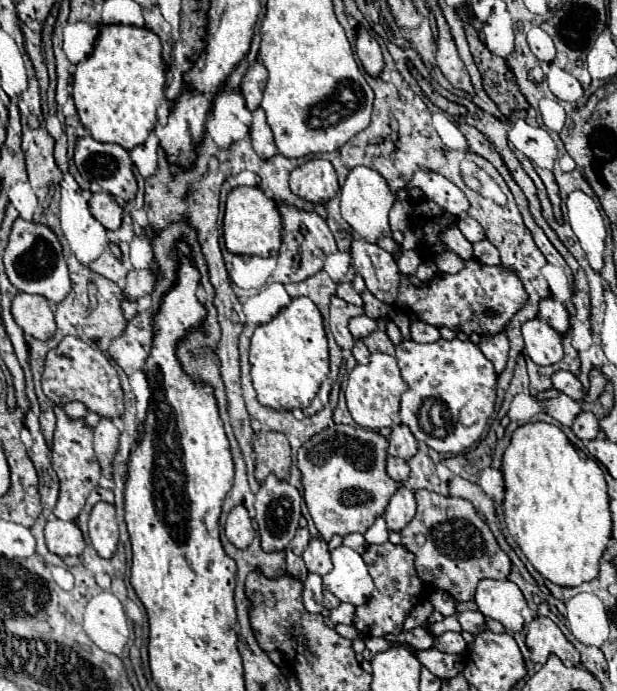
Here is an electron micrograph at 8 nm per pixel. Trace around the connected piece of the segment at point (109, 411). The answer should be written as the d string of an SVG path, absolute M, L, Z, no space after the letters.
M63 337L63 341L51 349L45 357L43 369L43 393L53 405L65 405L71 401L81 401L89 411L99 417L113 419L123 415L123 389L119 377L109 359L91 343L79 337Z

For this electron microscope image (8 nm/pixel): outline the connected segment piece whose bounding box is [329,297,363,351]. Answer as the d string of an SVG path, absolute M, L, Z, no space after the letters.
M333 297L331 299L331 319L329 319L329 327L331 327L331 333L337 341L337 345L343 349L343 351L351 351L353 349L353 335L349 333L347 329L347 323L351 317L357 317L357 315L363 315L363 307L357 307L357 305L351 305L339 297Z

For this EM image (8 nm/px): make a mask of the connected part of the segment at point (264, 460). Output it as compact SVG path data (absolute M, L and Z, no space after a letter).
M261 429L253 439L255 451L255 479L263 483L263 479L273 473L277 479L289 477L291 467L291 447L283 433L275 433L269 429Z

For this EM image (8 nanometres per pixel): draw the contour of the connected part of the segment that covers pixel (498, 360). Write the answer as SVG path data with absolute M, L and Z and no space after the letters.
M499 333L499 335L483 337L481 343L479 343L479 349L495 365L495 373L499 375L507 365L507 355L509 355L509 339L507 339L507 335Z

